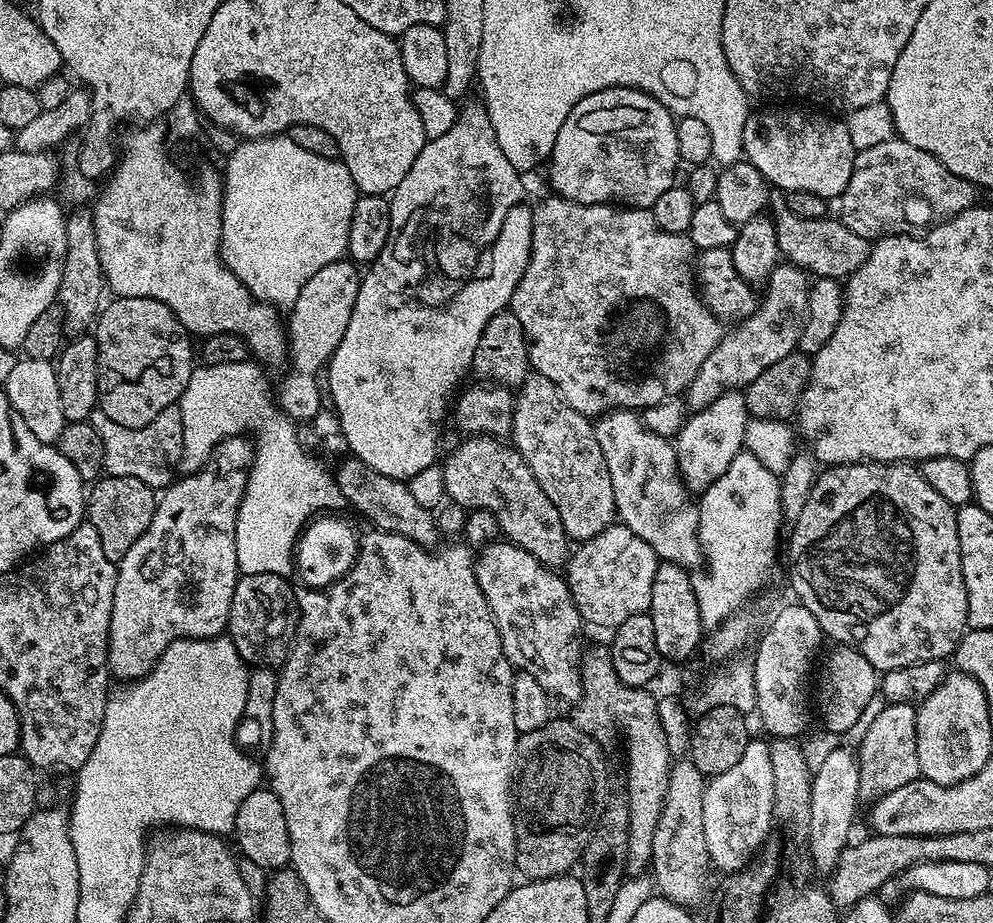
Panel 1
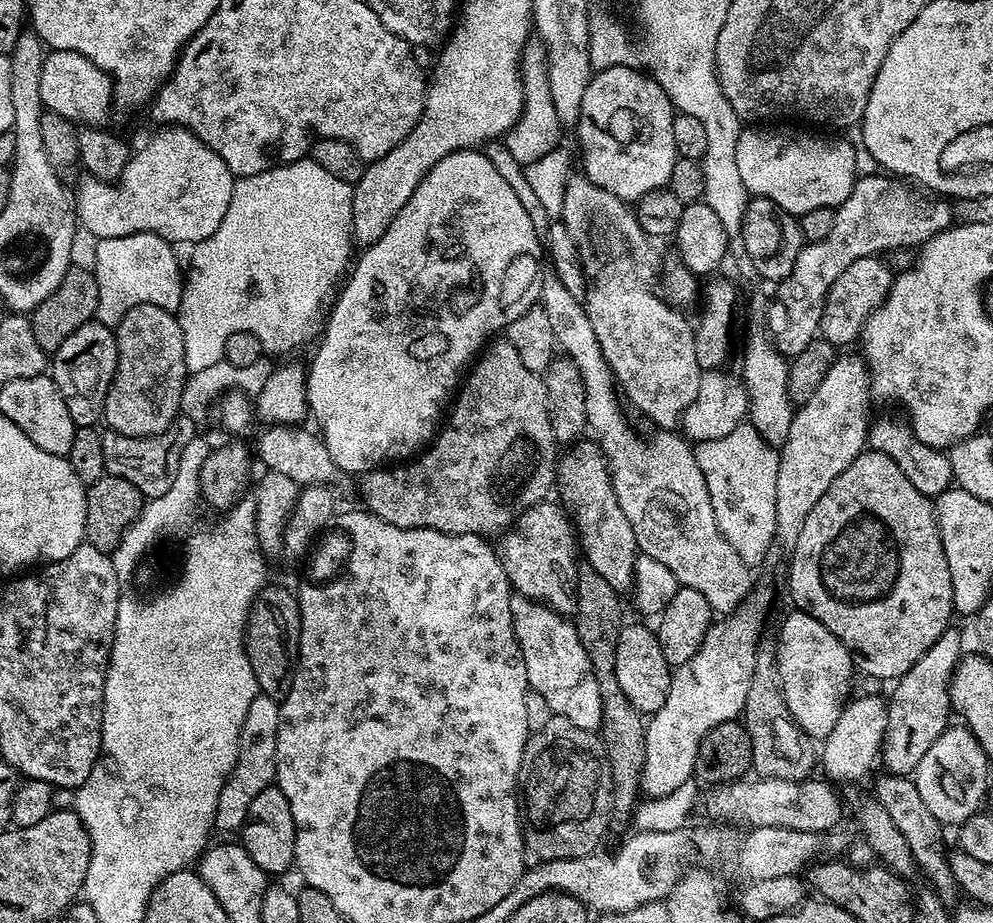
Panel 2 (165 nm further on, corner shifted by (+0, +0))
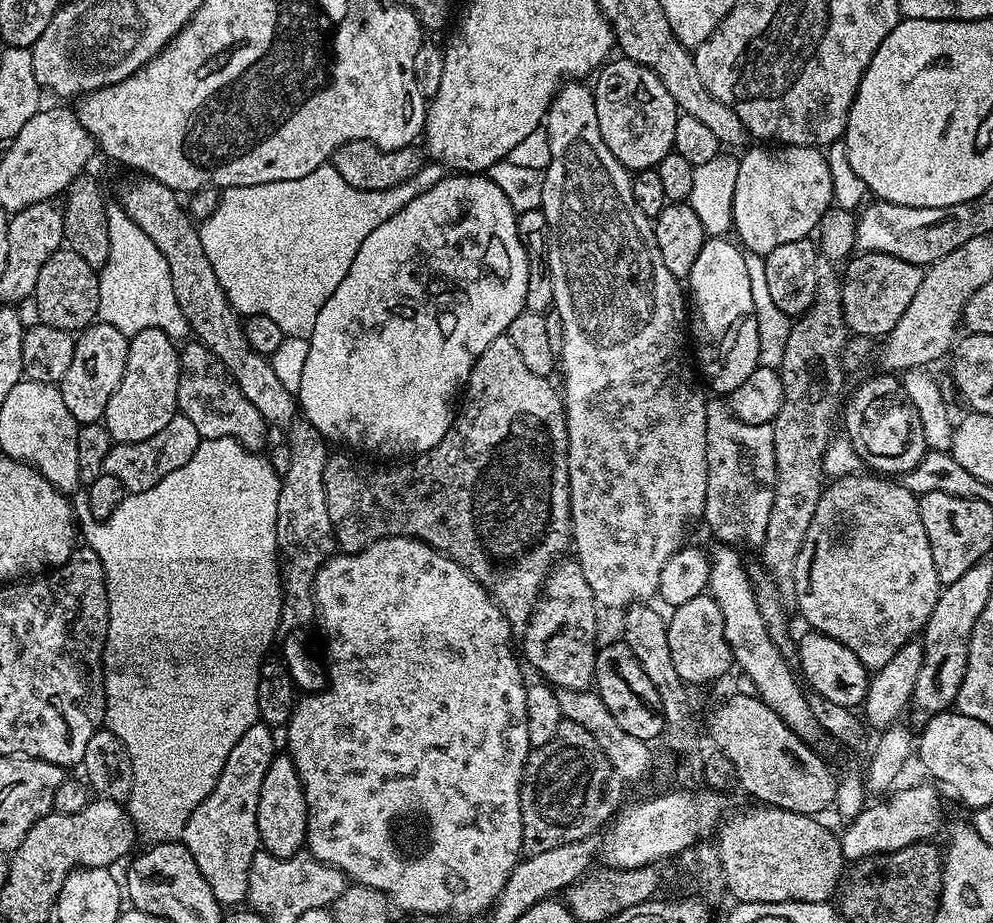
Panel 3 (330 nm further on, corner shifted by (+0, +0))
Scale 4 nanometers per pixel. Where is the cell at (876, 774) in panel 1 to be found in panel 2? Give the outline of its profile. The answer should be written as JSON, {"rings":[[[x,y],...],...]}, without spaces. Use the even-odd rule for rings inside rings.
{"rings":[[[949,626],[906,670],[906,674],[895,681],[892,697],[887,697],[888,717],[886,718],[886,734],[882,749],[882,764],[889,773],[898,776],[907,776],[915,773],[918,762],[926,755],[926,750],[934,746],[934,742],[942,735],[944,729],[949,727],[952,700],[948,696],[948,687],[952,684],[952,675],[959,664],[961,656],[965,655],[964,640],[956,626]]]}

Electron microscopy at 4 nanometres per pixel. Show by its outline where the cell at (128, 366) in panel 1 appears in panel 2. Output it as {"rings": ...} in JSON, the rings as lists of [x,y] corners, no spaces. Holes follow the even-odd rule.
{"rings":[[[134,306],[115,325],[118,362],[110,390],[104,403],[103,423],[118,434],[127,436],[157,436],[168,429],[181,411],[180,399],[190,375],[186,366],[186,350],[182,346],[182,330],[175,315],[162,306]]]}

